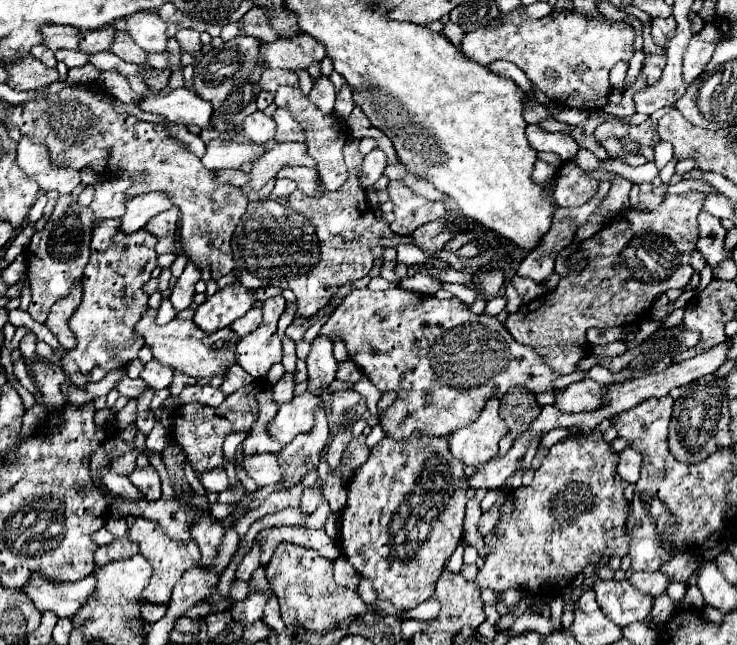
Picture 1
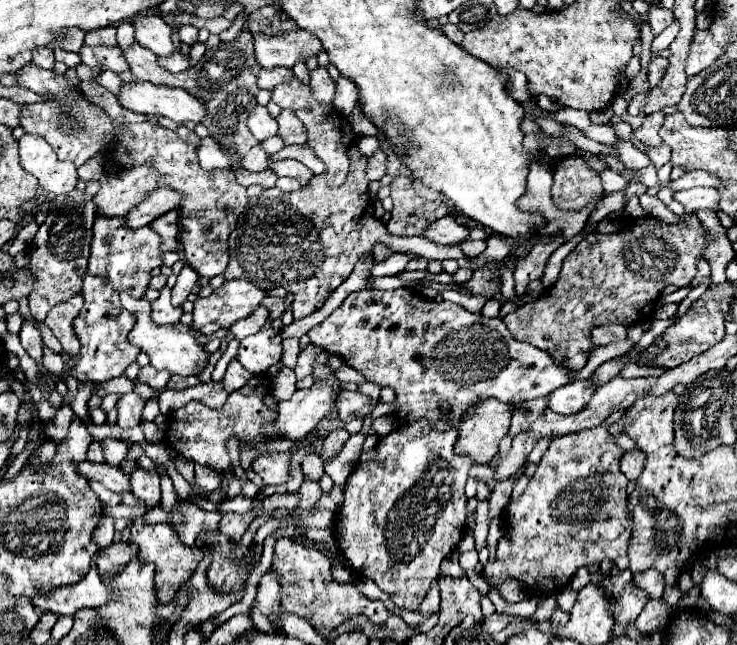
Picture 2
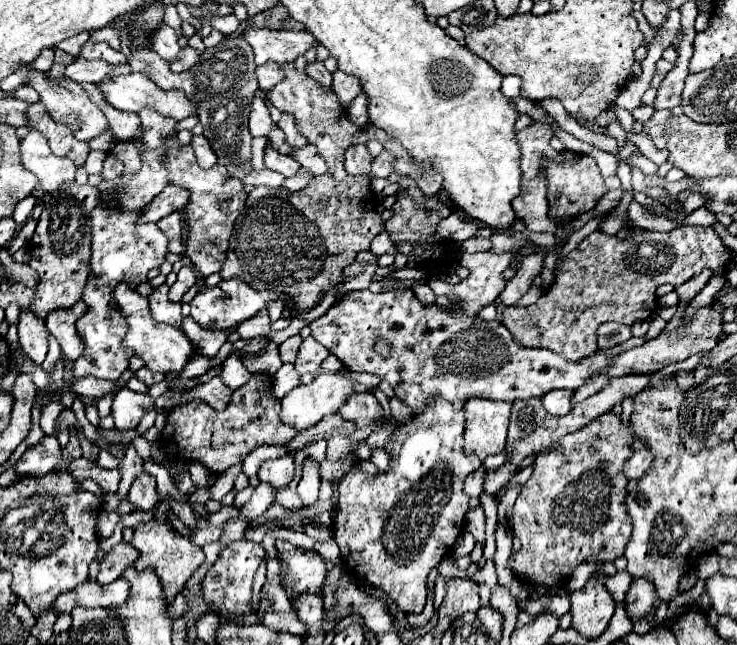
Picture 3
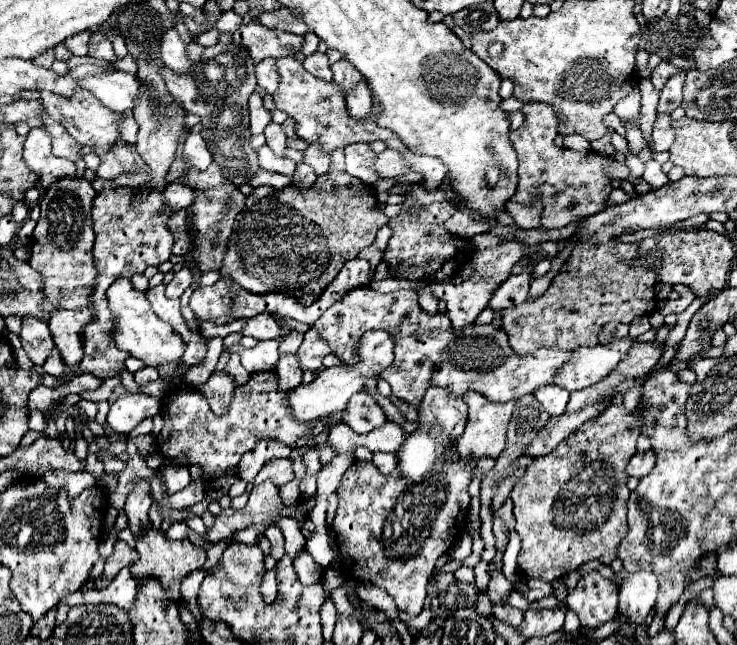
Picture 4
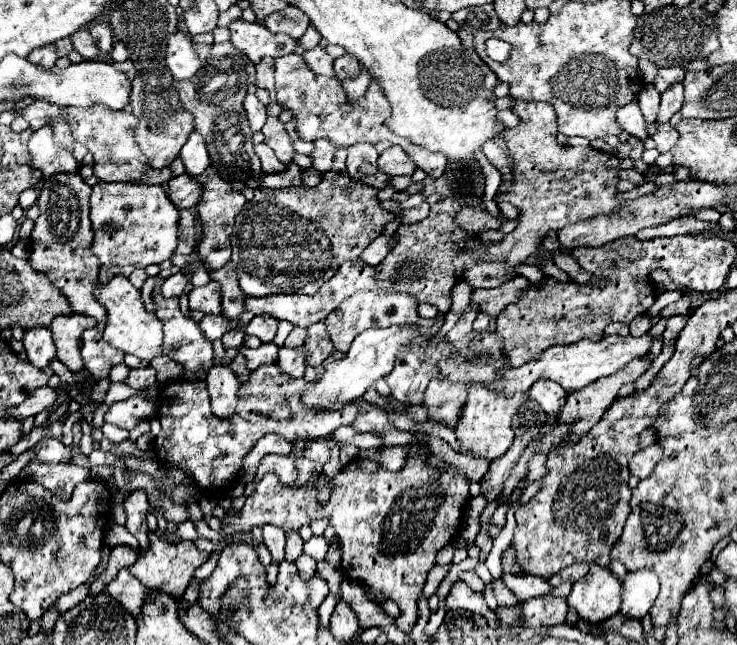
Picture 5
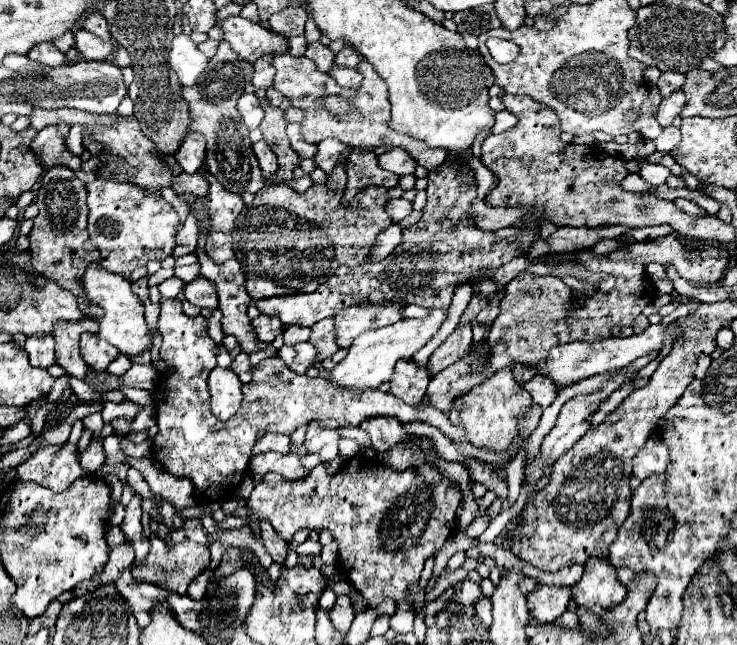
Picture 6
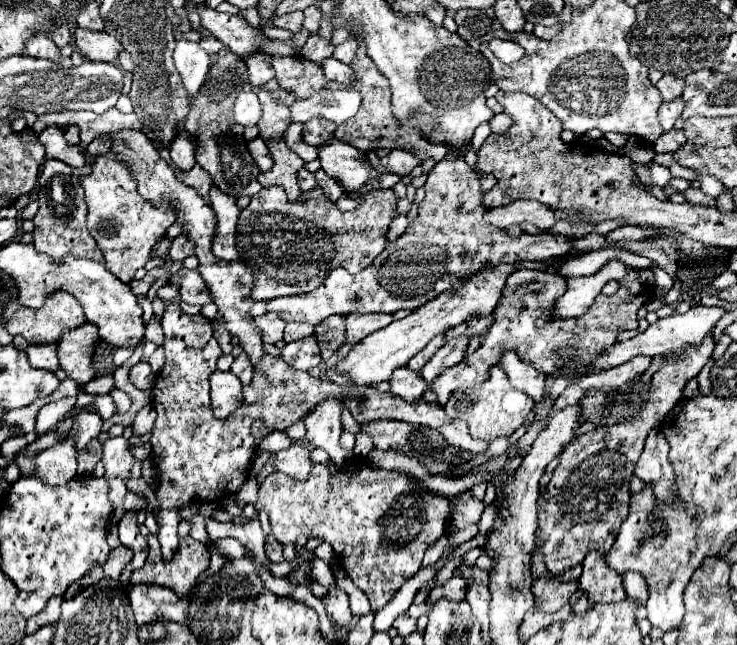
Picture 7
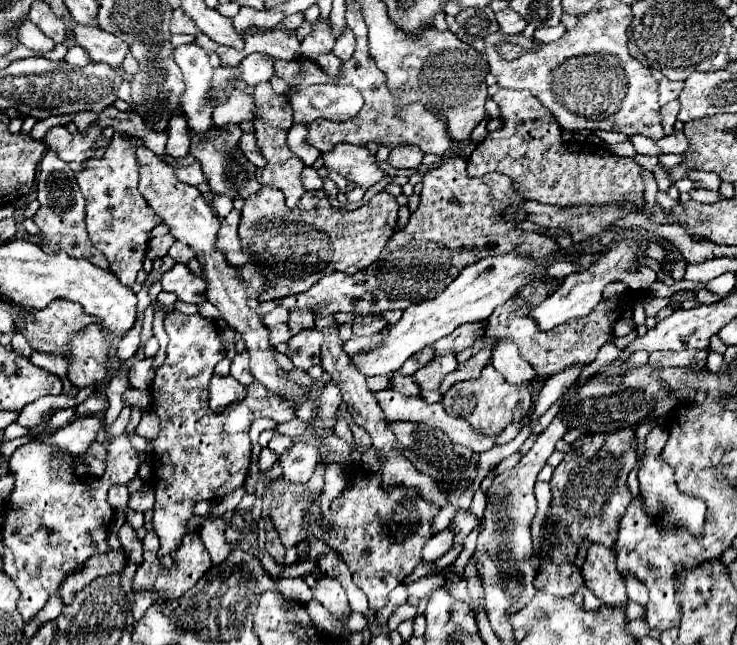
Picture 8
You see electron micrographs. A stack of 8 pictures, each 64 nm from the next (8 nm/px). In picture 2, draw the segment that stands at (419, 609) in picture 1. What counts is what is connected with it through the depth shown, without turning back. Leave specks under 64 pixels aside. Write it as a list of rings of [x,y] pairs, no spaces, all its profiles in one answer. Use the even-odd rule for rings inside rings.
[[[434,580],[431,589],[425,596],[422,604],[420,605],[419,613],[422,616],[430,617],[432,614],[440,610],[440,593],[438,587],[438,580]]]

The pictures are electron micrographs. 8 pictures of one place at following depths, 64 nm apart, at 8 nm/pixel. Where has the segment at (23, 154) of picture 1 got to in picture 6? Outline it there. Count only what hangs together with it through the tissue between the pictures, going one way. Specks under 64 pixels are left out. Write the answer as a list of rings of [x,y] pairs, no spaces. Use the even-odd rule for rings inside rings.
[[[48,126],[48,128],[40,130],[38,136],[32,140],[32,148],[40,156],[42,166],[46,166],[46,168],[50,168],[52,164],[64,164],[64,166],[72,168],[74,172],[78,172],[82,168],[80,156],[72,154],[64,146],[64,138],[60,136],[56,126]]]

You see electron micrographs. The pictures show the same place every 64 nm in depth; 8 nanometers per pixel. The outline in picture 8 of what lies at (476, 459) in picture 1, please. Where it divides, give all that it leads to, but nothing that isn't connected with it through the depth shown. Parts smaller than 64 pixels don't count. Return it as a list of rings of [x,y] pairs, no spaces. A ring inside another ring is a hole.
[[[488,364],[488,368],[482,370],[480,378],[466,380],[466,382],[456,382],[450,386],[450,390],[444,394],[442,404],[448,414],[464,418],[472,424],[472,428],[480,432],[502,432],[512,420],[522,418],[530,406],[532,406],[532,396],[528,392],[526,384],[510,384],[500,376],[494,366]]]

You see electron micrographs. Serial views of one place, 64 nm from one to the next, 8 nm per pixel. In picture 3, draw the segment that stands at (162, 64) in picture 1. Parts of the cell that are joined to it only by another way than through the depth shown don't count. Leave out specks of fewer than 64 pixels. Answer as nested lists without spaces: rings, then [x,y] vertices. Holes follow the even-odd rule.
[[[187,46],[182,48],[178,54],[178,60],[170,63],[170,68],[174,72],[183,72],[190,69],[198,60],[200,59],[200,54],[194,48]]]

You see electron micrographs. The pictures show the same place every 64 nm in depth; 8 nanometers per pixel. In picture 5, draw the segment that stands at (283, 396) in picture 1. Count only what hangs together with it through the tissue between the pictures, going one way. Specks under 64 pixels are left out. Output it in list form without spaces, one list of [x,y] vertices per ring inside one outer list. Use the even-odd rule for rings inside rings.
[[[304,346],[300,348],[280,348],[278,352],[278,364],[284,374],[292,378],[302,378],[306,370],[306,356],[308,350]]]

